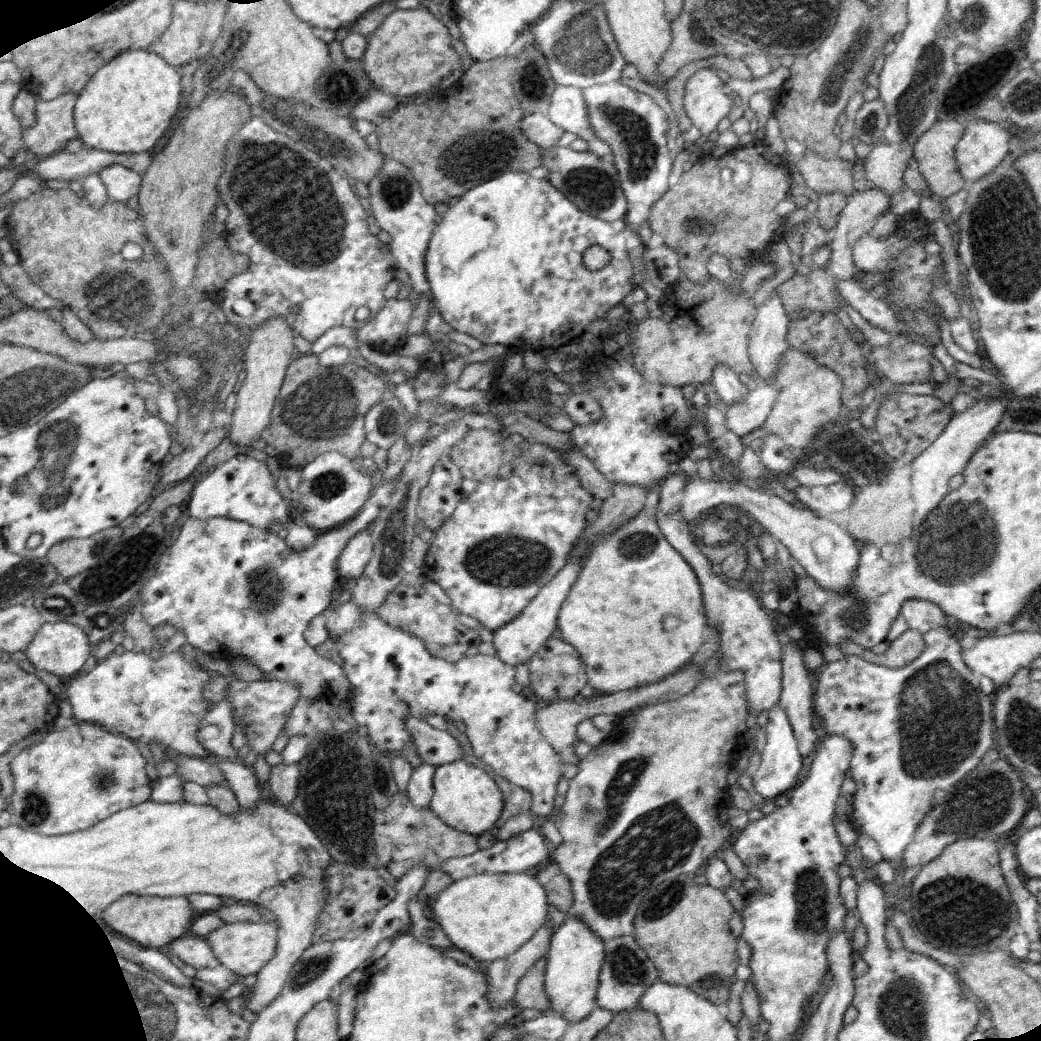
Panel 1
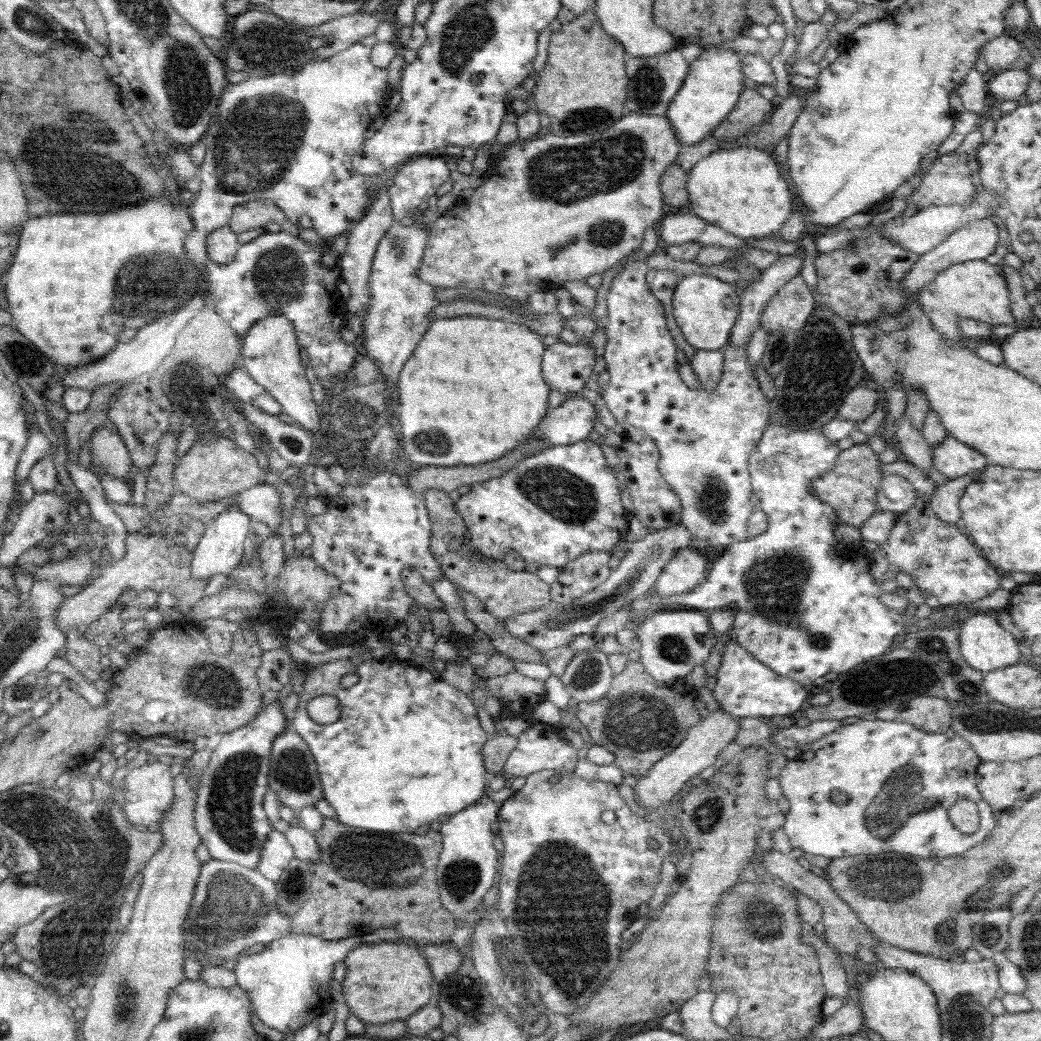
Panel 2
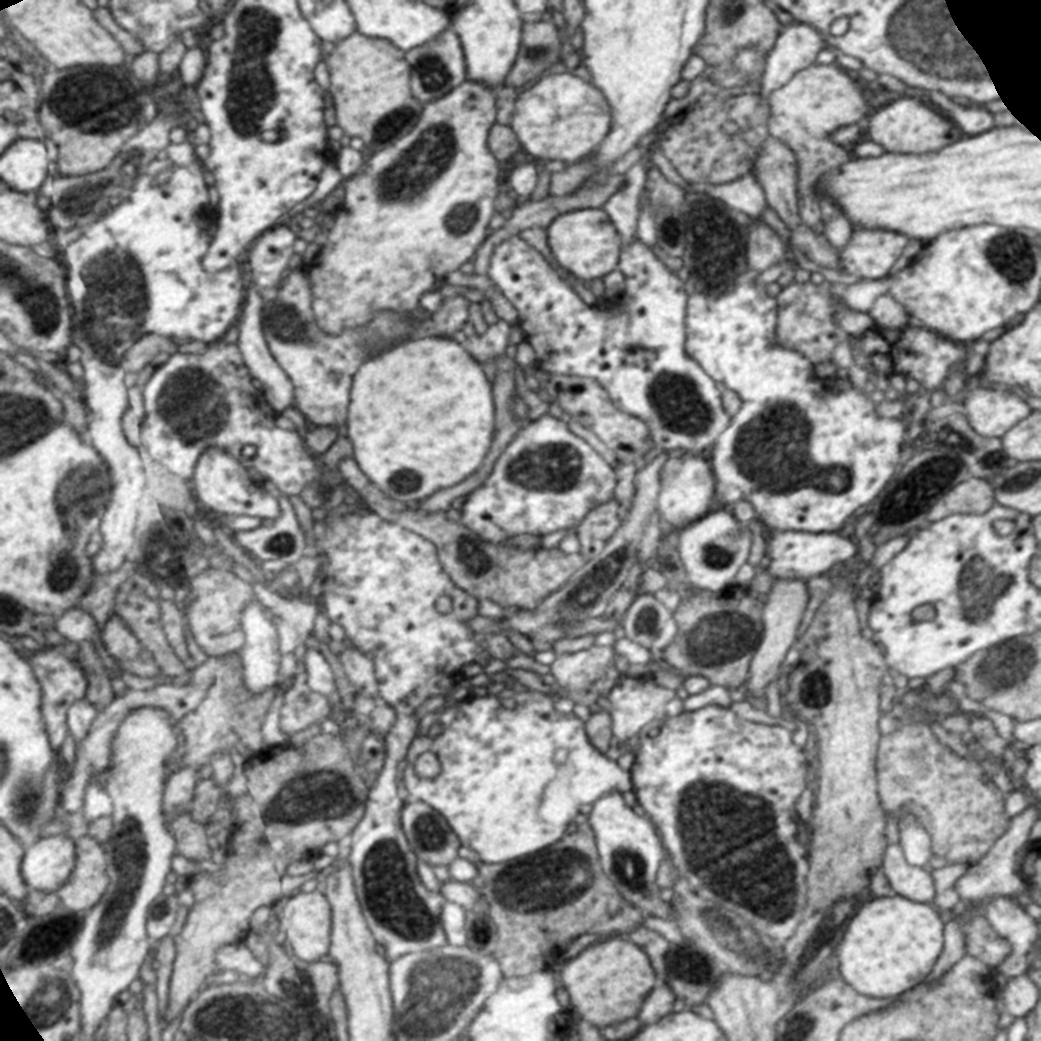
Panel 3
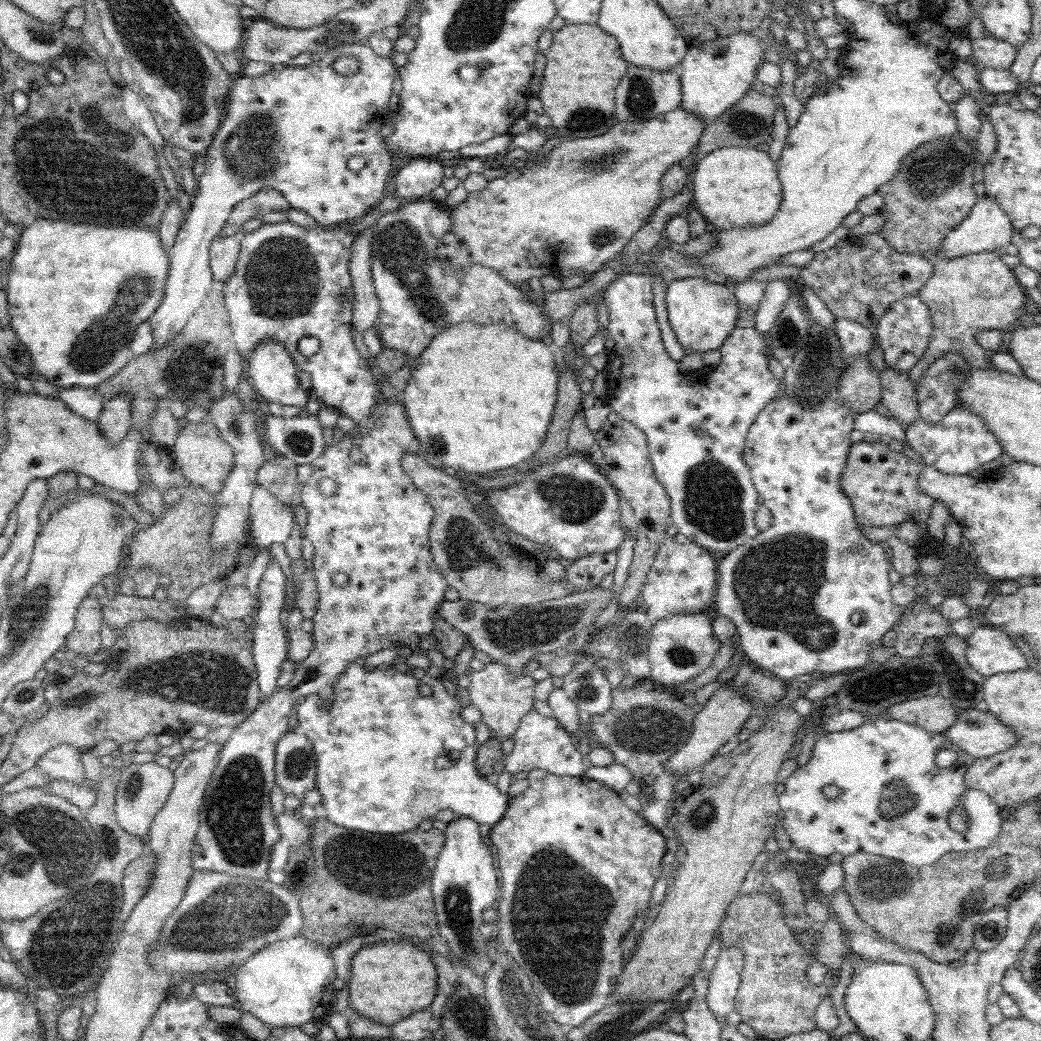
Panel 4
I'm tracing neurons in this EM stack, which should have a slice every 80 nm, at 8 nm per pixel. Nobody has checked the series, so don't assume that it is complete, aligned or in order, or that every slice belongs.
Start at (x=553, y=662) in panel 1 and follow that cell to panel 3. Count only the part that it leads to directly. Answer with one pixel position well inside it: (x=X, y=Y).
(x=493, y=344)

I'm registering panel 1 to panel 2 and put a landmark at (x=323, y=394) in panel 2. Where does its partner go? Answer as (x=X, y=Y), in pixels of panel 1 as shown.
(x=755, y=531)

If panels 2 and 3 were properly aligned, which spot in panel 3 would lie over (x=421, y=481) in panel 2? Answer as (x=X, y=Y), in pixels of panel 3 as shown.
(x=411, y=521)

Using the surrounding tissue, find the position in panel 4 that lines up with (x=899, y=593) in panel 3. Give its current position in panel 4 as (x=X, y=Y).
(x=823, y=767)

